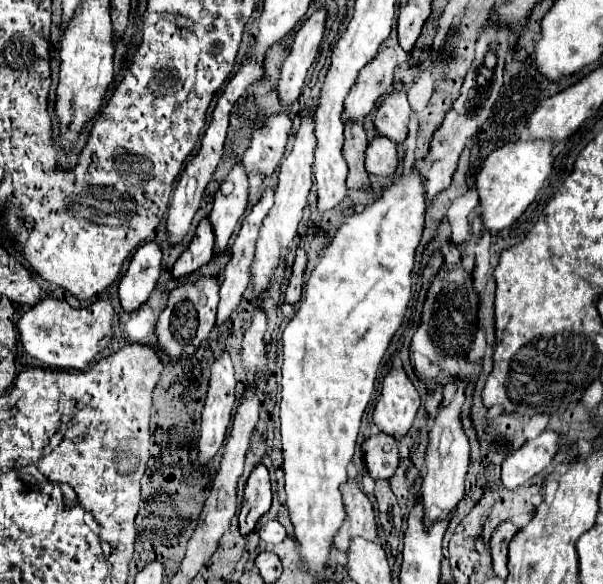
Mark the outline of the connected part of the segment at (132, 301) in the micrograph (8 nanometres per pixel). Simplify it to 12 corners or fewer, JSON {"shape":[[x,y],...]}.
{"shape":[[141,245],[119,279],[123,311],[137,311],[159,279],[161,249]]}

